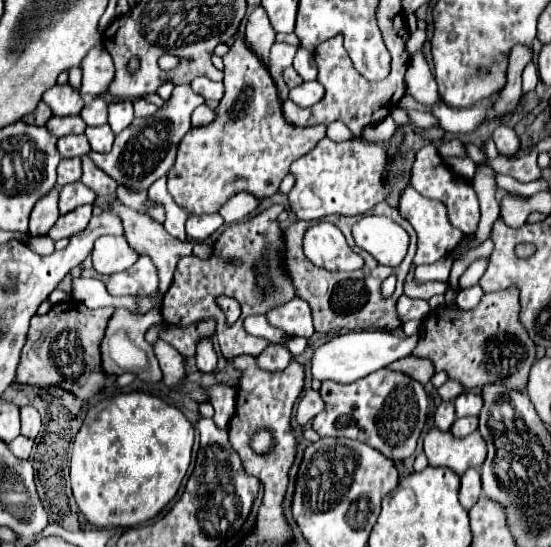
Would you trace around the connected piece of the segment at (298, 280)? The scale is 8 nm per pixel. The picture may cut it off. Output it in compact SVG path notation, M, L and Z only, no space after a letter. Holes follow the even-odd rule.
M379 203L373 209L373 215L385 215L389 219L393 219L395 223L399 223L405 231L409 231L409 251L405 261L393 269L393 267L385 267L381 263L377 263L367 251L359 249L355 245L355 251L365 259L365 265L353 273L331 273L327 269L315 267L305 255L303 255L303 235L305 231L311 227L311 221L293 221L287 229L283 229L283 241L285 241L285 255L283 255L283 271L287 273L287 277L293 281L295 291L301 299L305 299L313 311L313 323L315 323L315 331L319 333L329 333L335 329L349 329L349 331L359 331L359 329L383 329L383 331L391 331L401 327L401 319L397 315L395 303L399 299L399 295L403 293L403 281L405 275L411 267L413 255L415 255L415 247L417 247L417 235L413 231L413 227L409 225L409 221L405 221L397 209L389 207L387 203ZM391 275L399 275L397 281L397 289L393 293L393 297L381 297L381 283Z

